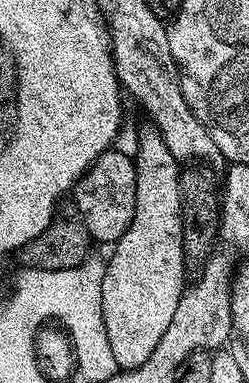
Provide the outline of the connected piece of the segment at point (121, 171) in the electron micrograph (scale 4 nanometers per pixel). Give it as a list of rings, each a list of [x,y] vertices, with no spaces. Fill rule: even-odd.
[[[118,148],[103,151],[89,165],[85,177],[77,183],[72,191],[71,198],[94,243],[118,242],[123,236],[123,232],[127,232],[135,212],[135,168],[132,157],[125,155]]]

